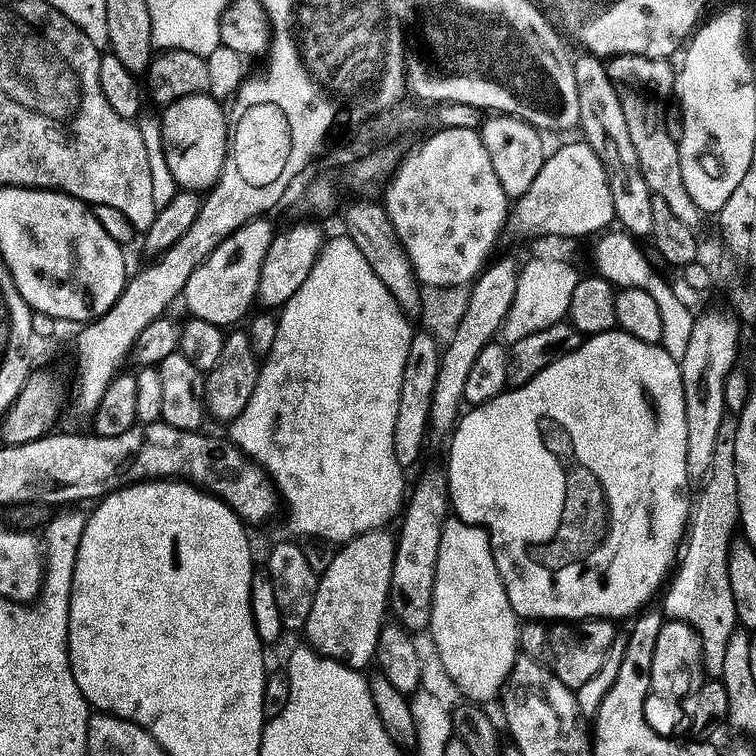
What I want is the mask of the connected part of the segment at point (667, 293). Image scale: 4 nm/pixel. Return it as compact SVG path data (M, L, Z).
M622 230L605 233L598 241L596 248L596 268L601 277L610 281L619 289L634 288L645 290L650 298L657 303L662 319L663 342L665 348L675 361L682 362L692 339L692 332L696 322L693 313L685 302L676 294L675 290L656 272L643 250L637 245L637 239Z

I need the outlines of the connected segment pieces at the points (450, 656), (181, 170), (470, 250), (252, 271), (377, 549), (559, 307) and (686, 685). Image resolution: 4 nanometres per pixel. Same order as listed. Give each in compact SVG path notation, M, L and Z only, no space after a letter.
M449 518L442 530L442 546L438 550L438 578L434 586L434 610L430 637L436 643L440 664L444 672L456 683L456 688L464 696L469 696L476 706L488 706L492 699L499 697L508 686L508 679L516 661L522 655L520 633L522 621L510 606L510 594L502 582L498 562L492 553L492 540L483 528L467 524L459 518Z
M192 95L172 103L165 107L164 116L161 115L161 128L163 130L163 148L166 154L167 165L175 178L179 189L197 194L204 194L219 185L223 179L225 168L230 154L230 120L226 118L223 110L225 108L219 101L211 95Z
M440 128L436 133L425 142L421 148L416 148L412 153L405 155L400 161L399 168L396 169L391 177L392 185L388 188L388 193L382 199L382 205L389 214L389 220L393 224L394 230L397 232L397 238L400 240L401 246L405 250L412 268L416 272L416 276L421 285L427 288L462 288L471 285L473 281L479 277L484 271L486 265L493 259L492 251L496 248L500 236L505 235L505 224L508 221L510 213L510 201L506 190L502 190L502 182L498 182L498 174L494 170L494 162L490 162L490 154L486 151L484 145L484 137L475 128Z
M266 218L252 220L242 230L232 234L206 263L190 276L182 300L183 303L186 302L191 317L210 322L211 325L225 330L239 325L236 323L249 317L253 311L252 306L255 307L257 303L264 260L276 235L276 230L273 230L269 222Z
M388 530L367 532L343 545L330 568L319 577L317 597L302 632L308 636L307 647L324 659L336 660L357 670L373 667L380 635L390 616L397 541L390 533Z
M540 258L525 263L521 269L514 305L510 308L510 314L507 315L502 329L503 341L511 346L531 334L561 323L569 315L574 290L581 279L580 273L562 260Z
M682 620L665 623L664 629L658 634L658 646L654 650L654 662L652 663L652 674L650 677L650 695L644 707L646 722L662 738L675 737L677 735L675 732L680 732L683 728L685 731L686 725L690 720L690 712L689 709L684 709L684 704L691 705L705 683L704 656L700 653L698 634Z

